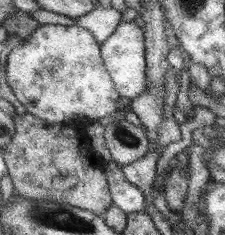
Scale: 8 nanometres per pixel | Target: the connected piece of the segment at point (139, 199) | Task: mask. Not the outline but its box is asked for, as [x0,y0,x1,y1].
[103,162,146,215]

